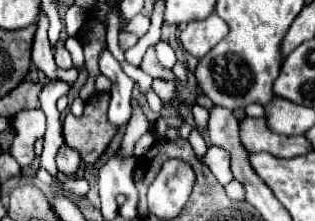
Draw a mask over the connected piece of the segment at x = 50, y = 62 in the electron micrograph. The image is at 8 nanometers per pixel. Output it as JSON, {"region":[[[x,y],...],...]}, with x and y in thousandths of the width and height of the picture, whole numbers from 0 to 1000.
{"region":[[[146,72],[121,81],[121,136],[114,136],[114,163],[108,163],[108,208],[102,208],[102,281],[159,362],[197,362],[197,371],[229,380],[251,344],[248,317],[235,303],[216,317],[190,317],[171,290],[165,217],[159,217],[159,190],[152,190],[152,81]]]}

